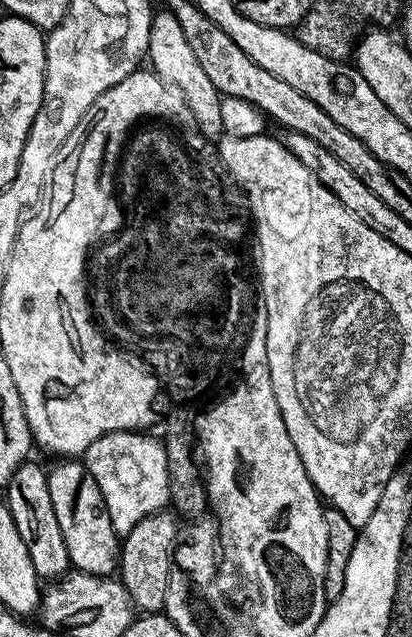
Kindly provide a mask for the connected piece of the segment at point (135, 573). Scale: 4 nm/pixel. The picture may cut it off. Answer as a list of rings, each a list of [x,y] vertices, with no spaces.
[[[170,509],[150,514],[123,536],[119,548],[119,580],[128,589],[135,608],[147,614],[157,614],[166,606],[173,546],[177,543],[180,530],[180,523],[177,521],[179,522],[177,514]]]

